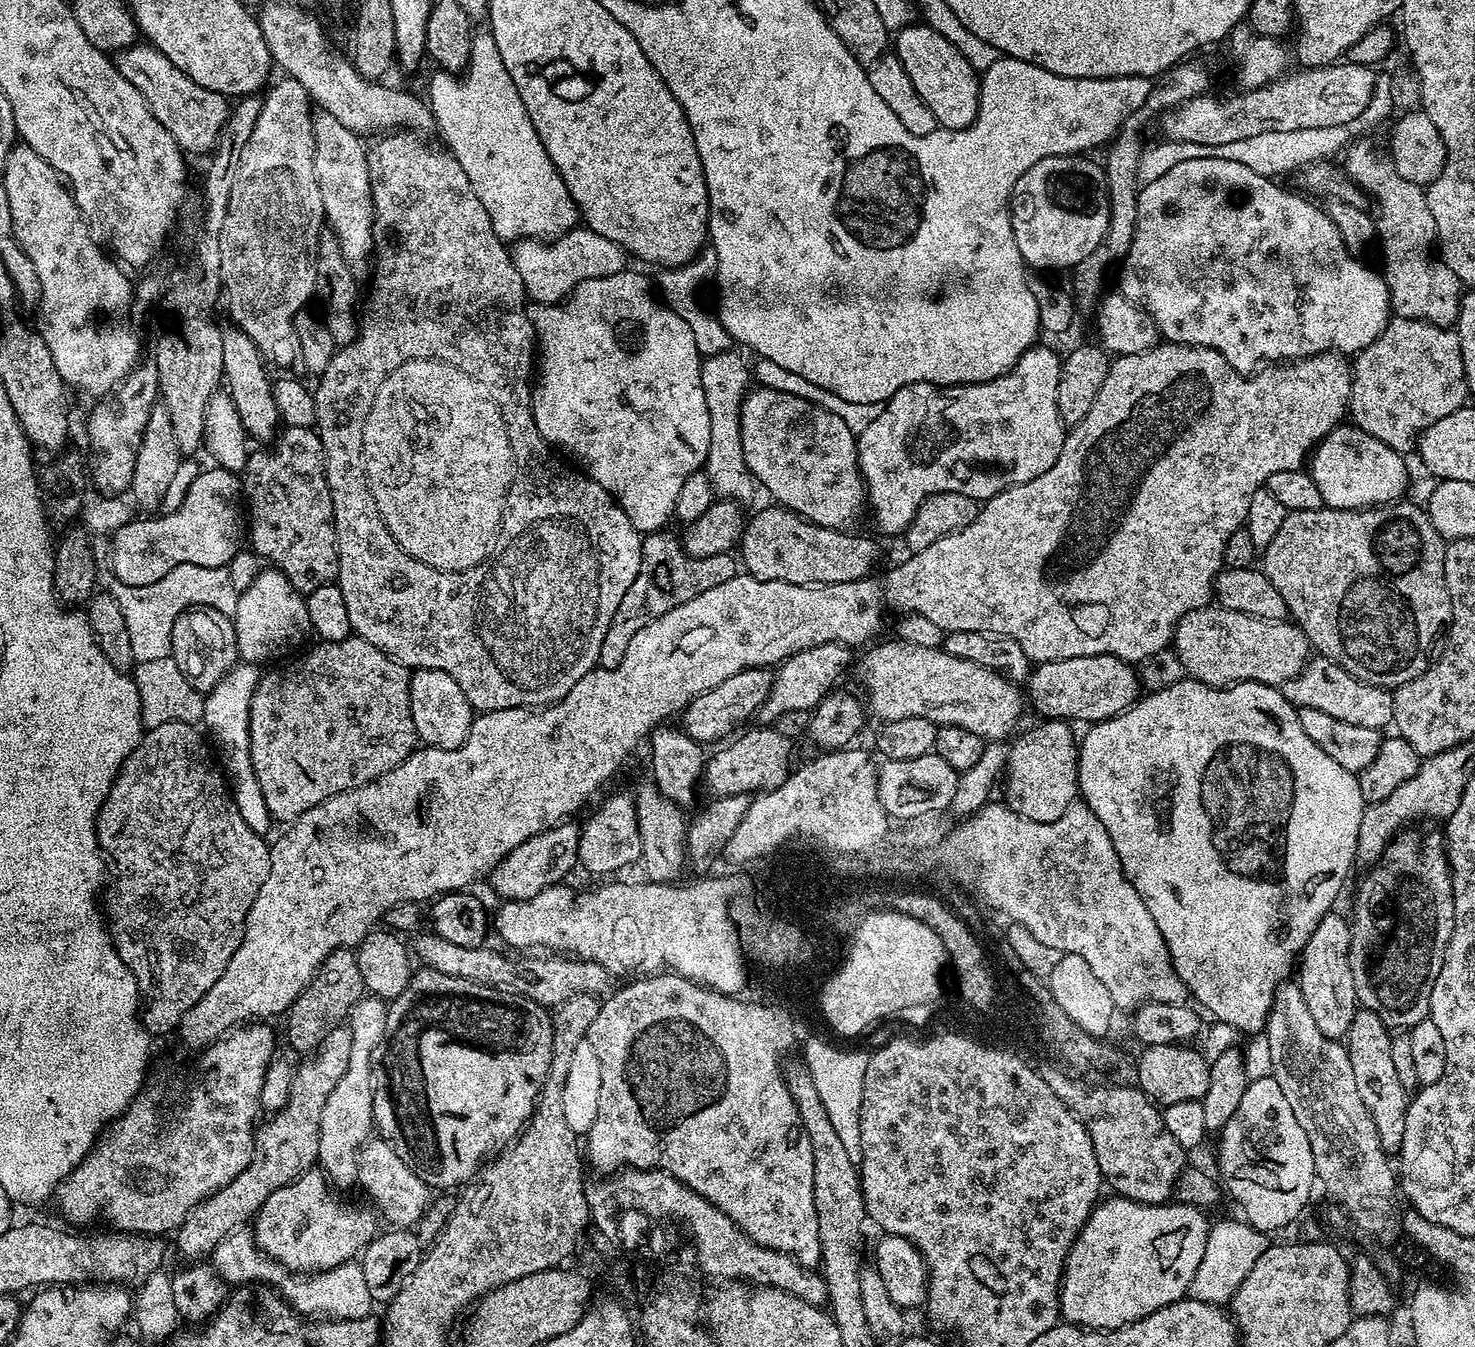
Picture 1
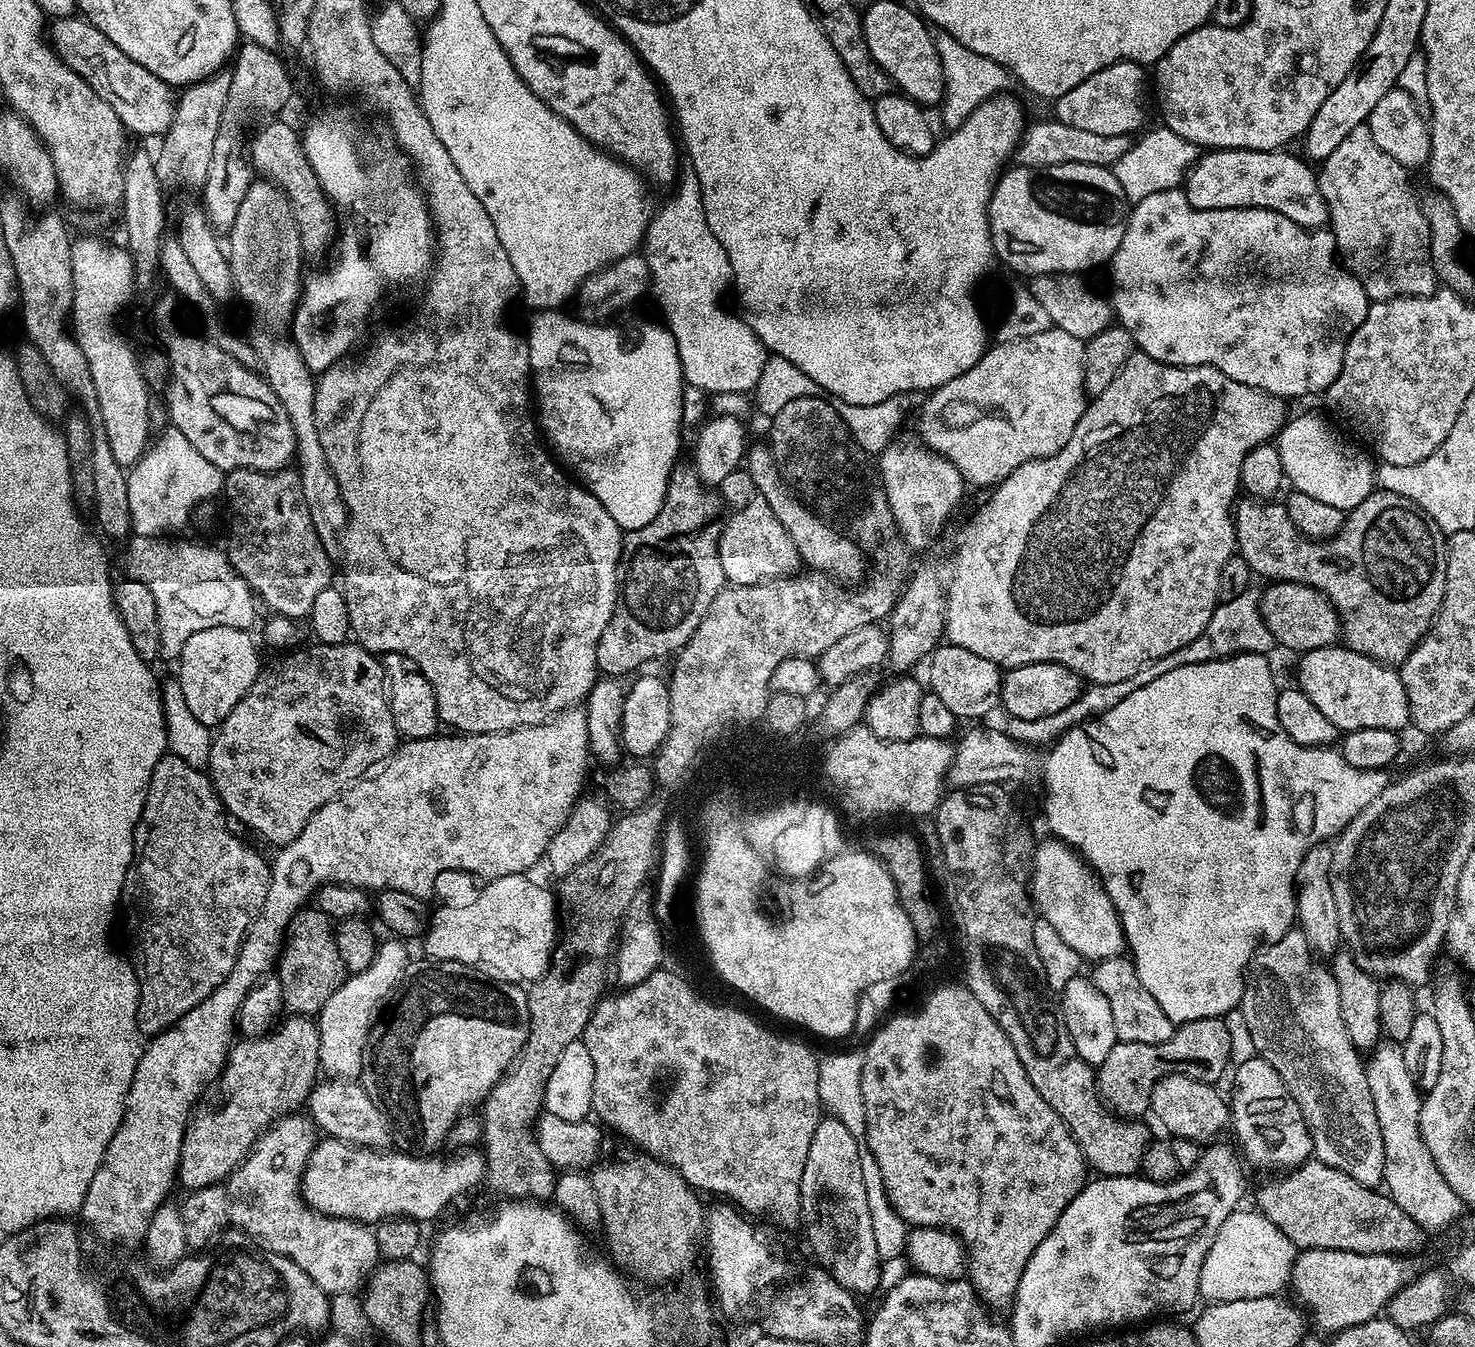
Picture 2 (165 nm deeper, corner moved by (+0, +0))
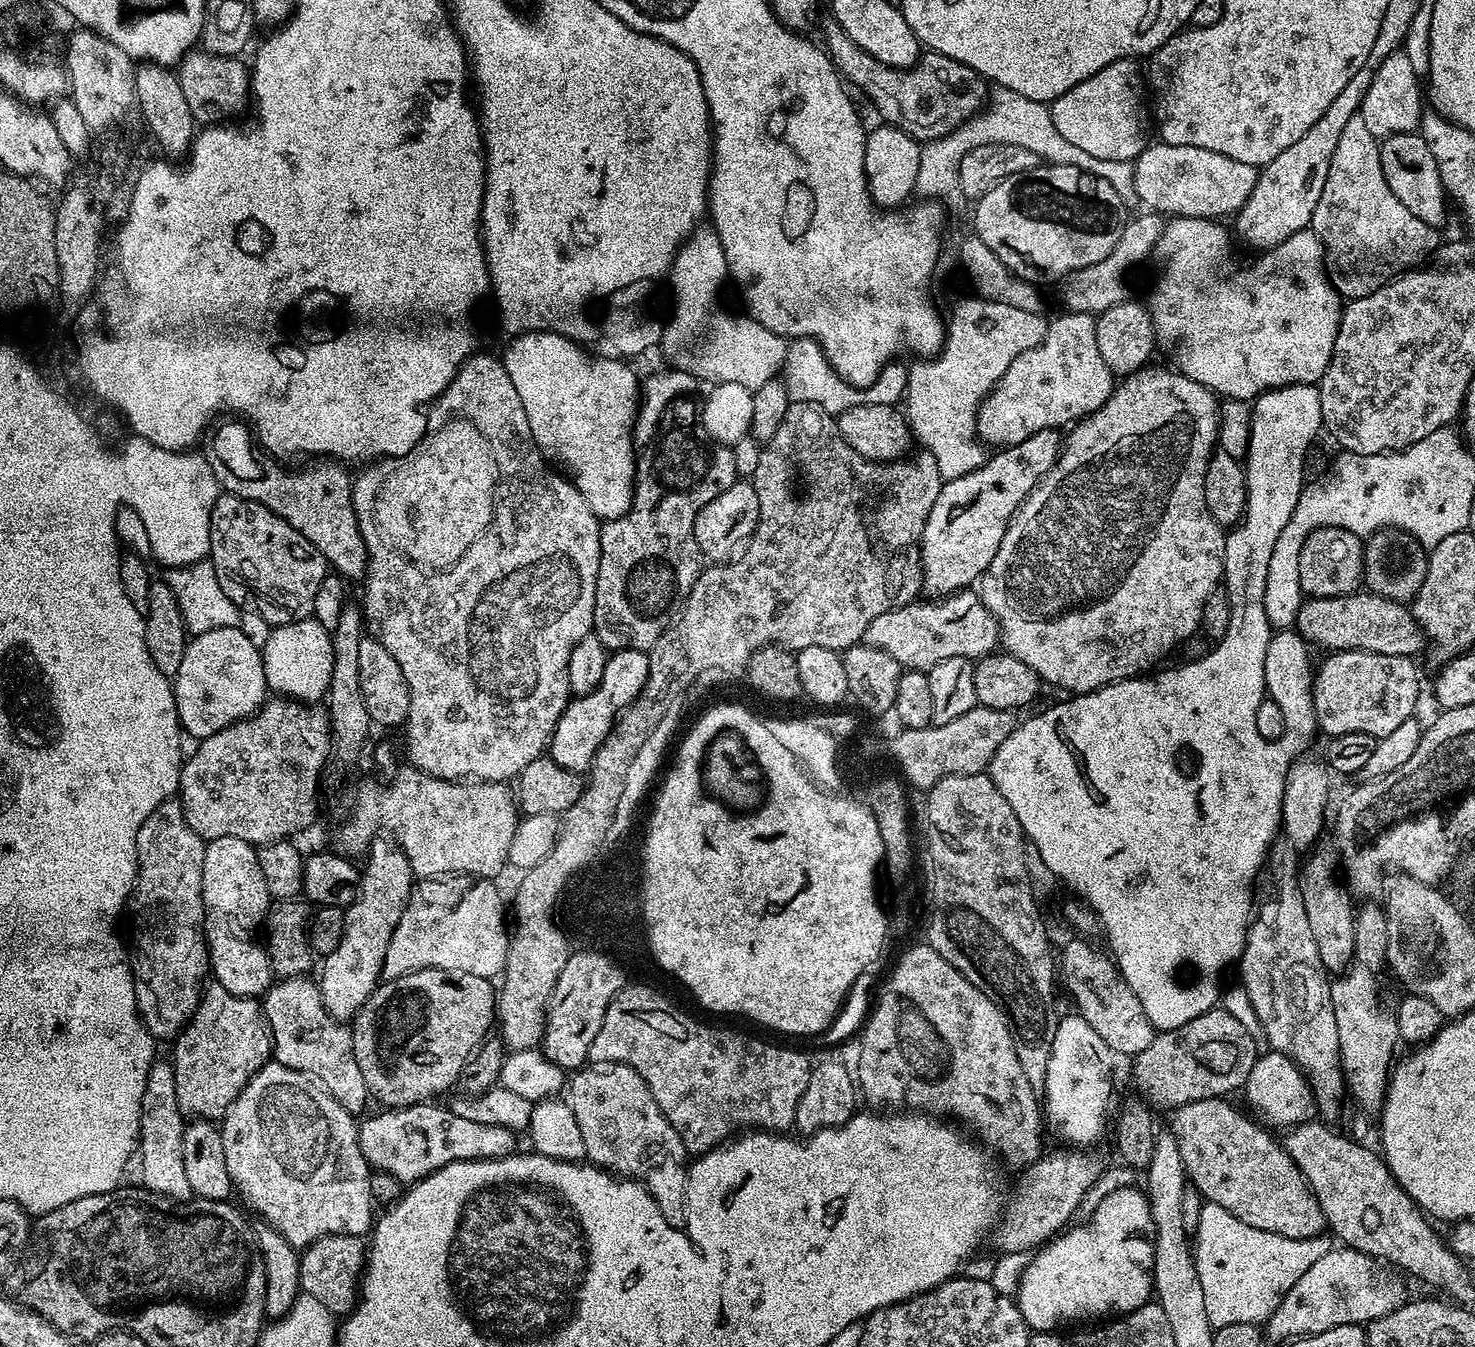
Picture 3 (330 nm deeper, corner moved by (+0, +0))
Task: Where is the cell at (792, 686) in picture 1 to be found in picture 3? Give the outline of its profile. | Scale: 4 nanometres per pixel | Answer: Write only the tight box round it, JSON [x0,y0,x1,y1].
[863,590,1000,672]

